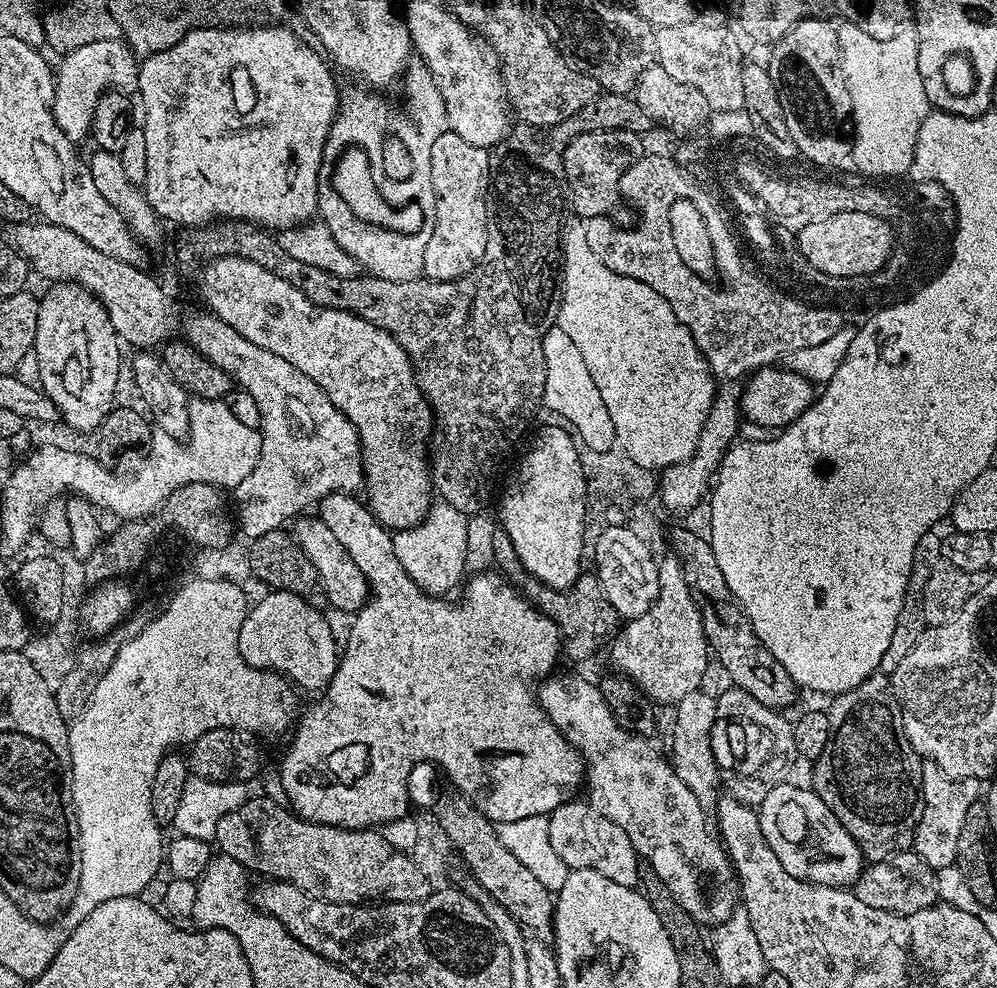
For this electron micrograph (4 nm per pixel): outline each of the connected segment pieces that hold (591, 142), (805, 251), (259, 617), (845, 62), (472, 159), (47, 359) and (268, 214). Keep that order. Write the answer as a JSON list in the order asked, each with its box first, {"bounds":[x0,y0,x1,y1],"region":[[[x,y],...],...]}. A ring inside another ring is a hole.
[{"bounds":[564,130,645,218],"region":[[[618,130],[583,132],[572,139],[564,148],[564,179],[566,196],[570,208],[580,218],[589,216],[612,216],[615,208],[622,204],[620,183],[622,174],[645,151],[641,133]]]},{"bounds":[798,215,887,273],"region":[[[840,215],[832,217],[831,220],[813,222],[806,225],[798,237],[799,255],[805,256],[809,266],[817,273],[866,272],[876,268],[884,260],[884,253],[887,251],[887,229],[869,215]]]},{"bounds":[238,591,338,690],"region":[[[269,591],[261,601],[249,607],[246,618],[238,630],[238,650],[240,656],[252,668],[268,670],[283,674],[297,689],[316,688],[323,690],[328,687],[338,663],[338,640],[328,625],[328,620],[315,608],[308,604],[305,597],[296,596],[293,592]]]},{"bounds":[837,22,930,174],"region":[[[844,22],[837,27],[838,46],[842,58],[842,70],[846,86],[850,90],[852,103],[852,142],[851,163],[855,171],[866,174],[902,174],[912,167],[912,151],[916,145],[916,134],[930,111],[926,86],[922,86],[922,74],[918,74],[918,38],[915,27],[905,26],[879,40],[870,38],[866,30]]]},{"bounds":[423,130,493,280],"region":[[[445,130],[430,146],[430,182],[434,186],[434,234],[426,242],[423,275],[430,280],[457,280],[467,274],[488,245],[490,181],[493,179],[489,149],[474,146]]]},{"bounds":[34,282,122,433],"region":[[[56,282],[49,288],[52,289],[45,296],[39,297],[40,309],[34,345],[36,372],[40,375],[38,384],[44,395],[52,399],[62,420],[64,416],[65,422],[74,431],[95,433],[114,407],[115,382],[118,379],[118,368],[122,359],[121,345],[106,310],[100,305],[99,298],[71,282]]]},{"bounds":[137,24,341,230],"region":[[[272,24],[266,25],[265,28],[236,27],[237,26],[197,26],[191,28],[178,42],[169,44],[166,50],[150,54],[139,61],[140,73],[137,76],[138,104],[139,107],[140,104],[144,107],[144,121],[142,121],[142,127],[144,129],[144,137],[146,138],[146,178],[142,185],[144,197],[148,199],[150,206],[156,212],[156,215],[160,217],[161,221],[168,222],[168,220],[173,220],[174,223],[180,224],[179,226],[183,226],[184,228],[198,228],[218,220],[247,220],[248,223],[258,224],[265,230],[274,230],[281,226],[306,224],[311,221],[318,212],[316,206],[316,199],[318,198],[318,174],[322,166],[326,138],[330,134],[332,122],[336,119],[336,110],[340,106],[341,93],[339,91],[336,92],[336,80],[332,77],[333,69],[330,67],[329,61],[325,59],[315,47],[312,49],[310,45],[303,44],[303,42],[288,28],[275,28]]]}]

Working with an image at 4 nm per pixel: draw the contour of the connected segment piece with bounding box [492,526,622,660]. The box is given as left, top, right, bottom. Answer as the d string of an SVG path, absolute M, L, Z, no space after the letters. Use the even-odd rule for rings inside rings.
M497 526L494 530L495 571L499 572L508 583L514 585L539 612L546 614L558 626L562 641L562 652L572 660L588 660L595 652L609 647L622 624L620 617L610 606L610 598L606 598L606 590L602 590L602 582L594 574L581 574L571 586L566 589L551 588L543 584L534 574L530 574L522 566L518 553L514 551L514 542L510 542L510 534Z

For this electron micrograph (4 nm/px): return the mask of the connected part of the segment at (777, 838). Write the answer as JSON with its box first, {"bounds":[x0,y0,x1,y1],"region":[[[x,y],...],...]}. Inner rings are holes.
{"bounds":[758,782,866,888],"region":[[[785,782],[774,786],[774,790],[770,790],[770,794],[766,794],[766,798],[758,805],[762,834],[770,850],[778,854],[778,862],[786,866],[786,874],[794,874],[799,880],[808,880],[811,884],[821,884],[831,888],[848,888],[855,885],[866,861],[860,855],[860,848],[854,842],[854,838],[850,838],[846,826],[842,826],[842,822],[834,818],[830,806],[822,802],[822,798],[815,790],[808,786],[799,788],[798,785],[792,783]]]}

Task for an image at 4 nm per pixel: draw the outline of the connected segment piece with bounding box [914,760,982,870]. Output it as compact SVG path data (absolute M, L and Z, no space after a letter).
M924 760L922 766L922 794L924 805L920 821L916 827L916 843L914 851L920 855L933 870L945 868L956 863L958 854L958 837L962 835L962 822L966 822L966 810L981 799L981 781L974 778L954 780L947 776L932 760Z

